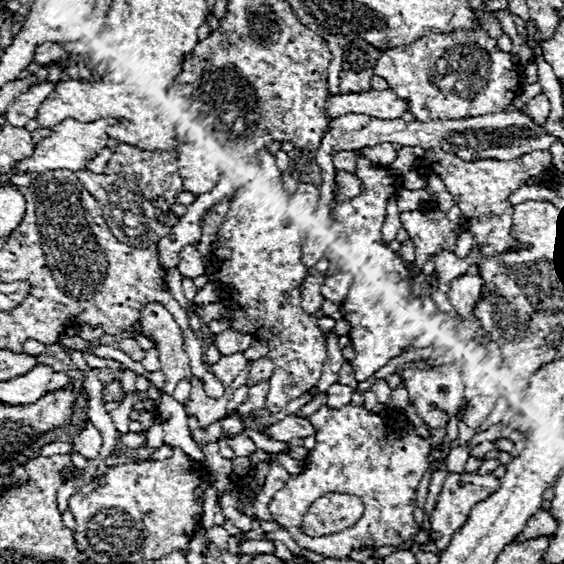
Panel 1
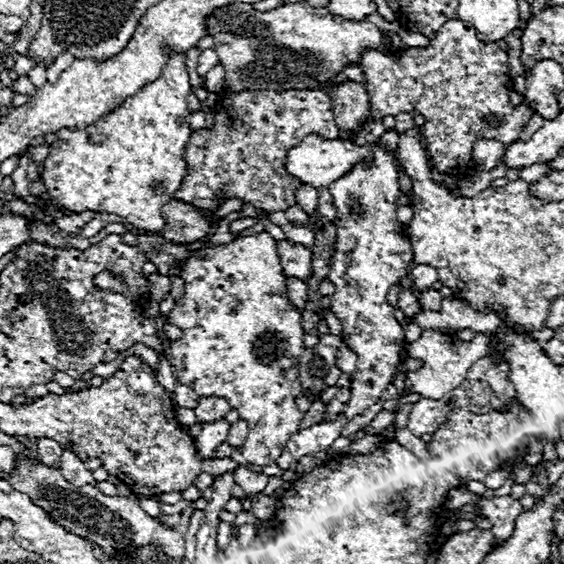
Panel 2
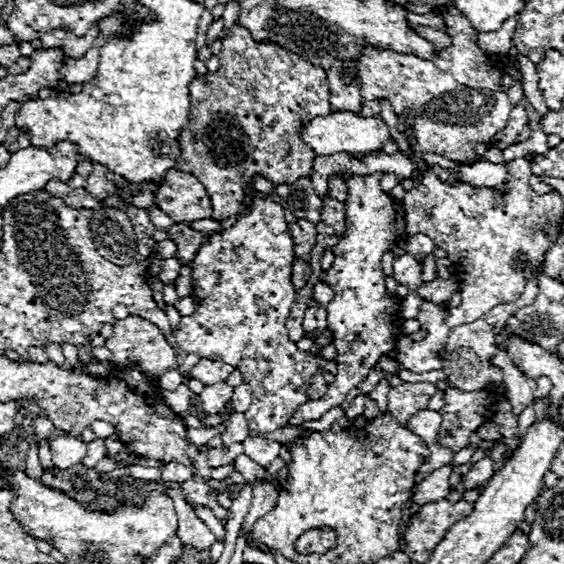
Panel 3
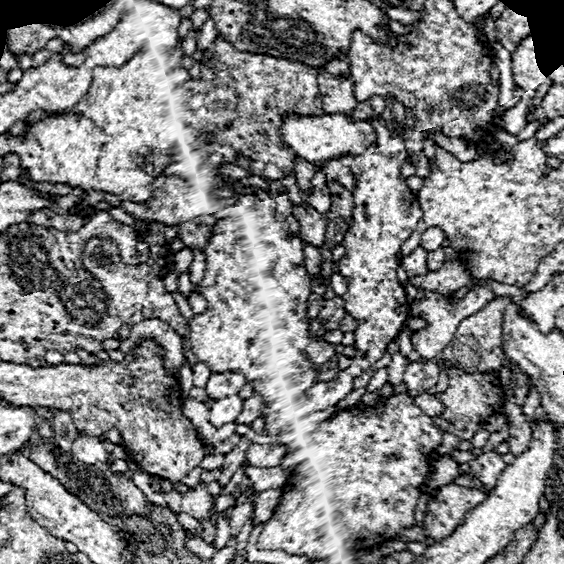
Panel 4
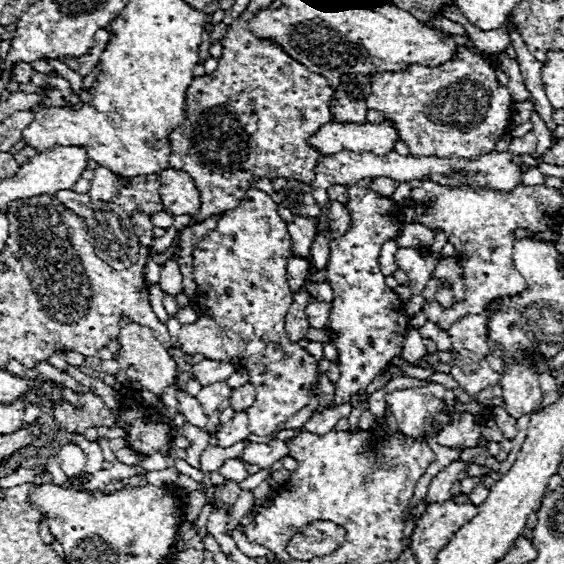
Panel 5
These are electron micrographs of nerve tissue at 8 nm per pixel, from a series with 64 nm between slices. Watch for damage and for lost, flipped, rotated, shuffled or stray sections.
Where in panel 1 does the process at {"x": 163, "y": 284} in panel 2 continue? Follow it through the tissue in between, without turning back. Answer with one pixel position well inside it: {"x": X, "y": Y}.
{"x": 191, "y": 264}

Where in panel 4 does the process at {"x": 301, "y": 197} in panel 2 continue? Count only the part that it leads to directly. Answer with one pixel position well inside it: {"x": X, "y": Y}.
{"x": 303, "y": 172}

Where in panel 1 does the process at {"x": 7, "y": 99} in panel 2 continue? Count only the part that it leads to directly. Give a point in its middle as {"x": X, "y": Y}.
{"x": 45, "y": 54}

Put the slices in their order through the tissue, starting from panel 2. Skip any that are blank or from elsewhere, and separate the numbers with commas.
2, 4, 3, 5, 1

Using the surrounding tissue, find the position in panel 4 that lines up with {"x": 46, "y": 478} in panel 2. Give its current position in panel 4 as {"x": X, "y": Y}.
{"x": 57, "y": 449}

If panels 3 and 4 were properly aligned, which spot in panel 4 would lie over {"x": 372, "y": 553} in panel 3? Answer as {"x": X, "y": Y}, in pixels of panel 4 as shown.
{"x": 387, "y": 525}

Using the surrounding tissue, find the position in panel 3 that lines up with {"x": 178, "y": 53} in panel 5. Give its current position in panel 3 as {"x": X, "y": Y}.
{"x": 179, "y": 44}

